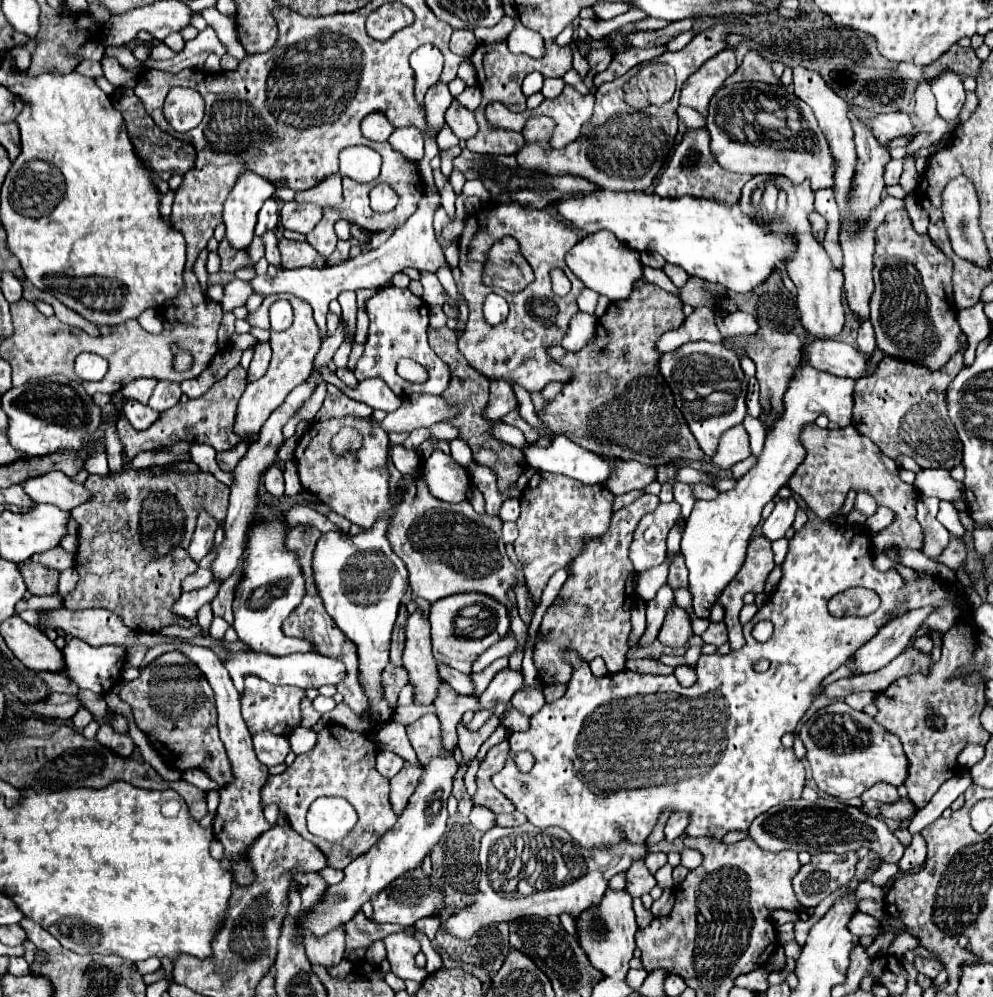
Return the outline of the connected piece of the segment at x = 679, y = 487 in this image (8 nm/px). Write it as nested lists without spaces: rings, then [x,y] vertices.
[[[674,482],[674,500],[680,504],[680,518],[678,518],[678,526],[684,524],[684,518],[690,516],[692,512],[692,506],[696,502],[696,498],[692,496],[692,490],[688,484],[682,484],[682,482]]]

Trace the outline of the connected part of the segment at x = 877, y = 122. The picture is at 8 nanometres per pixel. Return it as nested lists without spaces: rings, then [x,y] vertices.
[[[890,112],[890,114],[876,114],[870,122],[868,122],[874,138],[882,140],[884,146],[888,148],[888,144],[898,138],[898,136],[910,136],[914,134],[914,126],[910,122],[910,116],[904,112]]]

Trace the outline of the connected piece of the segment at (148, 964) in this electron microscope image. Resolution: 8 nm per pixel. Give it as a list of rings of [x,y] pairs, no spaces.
[[[156,957],[149,958],[147,960],[139,961],[135,963],[138,972],[142,975],[155,972],[161,967],[160,959]]]

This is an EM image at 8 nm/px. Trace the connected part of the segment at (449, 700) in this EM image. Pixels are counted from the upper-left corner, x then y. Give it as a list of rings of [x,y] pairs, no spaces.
[[[440,684],[436,690],[434,706],[436,706],[436,716],[442,728],[442,750],[452,754],[458,746],[456,726],[460,724],[464,712],[476,708],[476,700],[466,700],[458,692],[454,692],[452,686]]]

